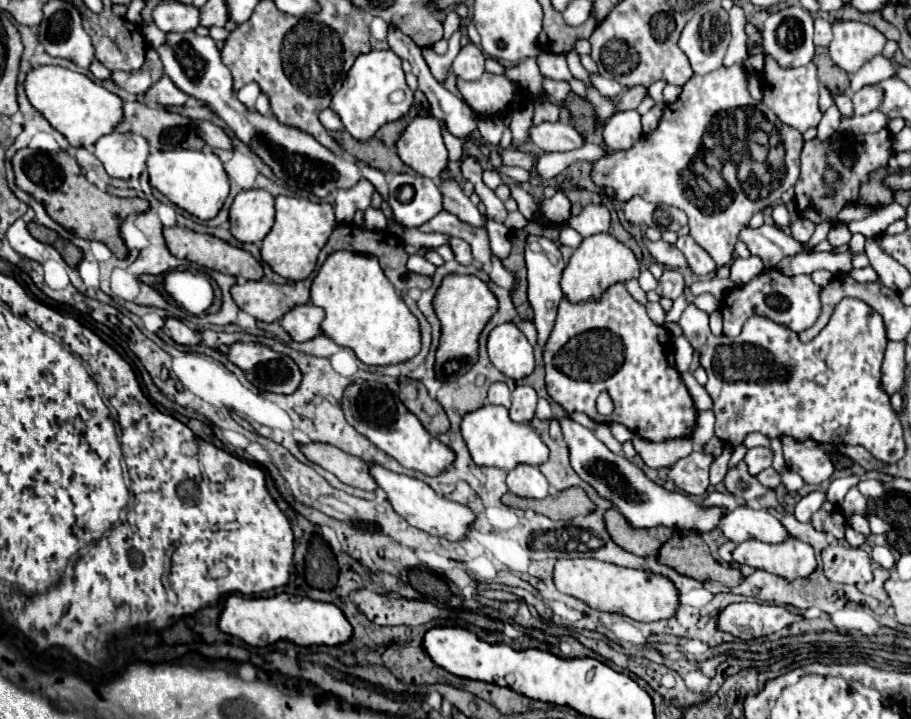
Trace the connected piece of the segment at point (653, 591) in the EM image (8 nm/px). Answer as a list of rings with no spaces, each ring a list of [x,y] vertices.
[[[556,560],[554,584],[562,594],[586,602],[598,612],[616,612],[636,622],[654,622],[672,618],[678,606],[678,592],[670,580],[646,570],[632,570],[600,560]]]

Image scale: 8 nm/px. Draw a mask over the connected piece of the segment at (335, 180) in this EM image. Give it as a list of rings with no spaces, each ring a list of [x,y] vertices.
[[[194,32],[184,34],[166,34],[166,42],[156,48],[160,54],[164,72],[184,94],[204,102],[220,120],[226,122],[228,130],[234,138],[242,140],[272,172],[276,178],[284,180],[288,186],[296,190],[312,192],[318,198],[326,198],[330,192],[338,188],[352,188],[360,180],[360,170],[348,156],[338,156],[310,134],[296,130],[292,126],[280,124],[276,118],[262,116],[256,110],[246,108],[234,94],[232,74],[228,66],[220,60],[220,52],[210,36],[196,36]]]

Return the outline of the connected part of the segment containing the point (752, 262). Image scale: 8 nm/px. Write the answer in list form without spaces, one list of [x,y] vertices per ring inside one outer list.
[[[750,256],[750,258],[736,258],[730,264],[730,280],[734,282],[734,286],[742,286],[746,282],[750,282],[756,274],[760,274],[764,270],[764,264],[760,262],[760,258]]]

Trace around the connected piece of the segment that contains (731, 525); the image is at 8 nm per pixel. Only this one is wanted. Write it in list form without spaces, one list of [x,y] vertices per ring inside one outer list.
[[[748,506],[728,512],[722,518],[720,528],[724,536],[736,544],[750,538],[776,544],[776,542],[784,542],[784,538],[790,538],[788,530],[768,510],[754,510]]]

